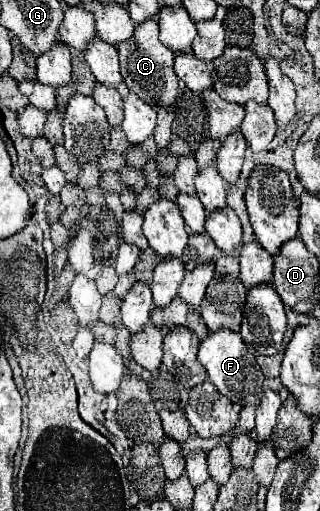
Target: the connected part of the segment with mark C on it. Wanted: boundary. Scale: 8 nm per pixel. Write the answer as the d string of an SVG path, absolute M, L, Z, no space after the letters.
M157 16L139 24L135 28L135 34L131 36L131 40L119 44L117 50L119 50L119 62L121 62L121 76L123 76L123 80L131 92L141 96L141 100L151 104L153 108L171 106L175 102L175 98L179 94L179 90L177 90L179 78L173 72L175 54L159 42Z

